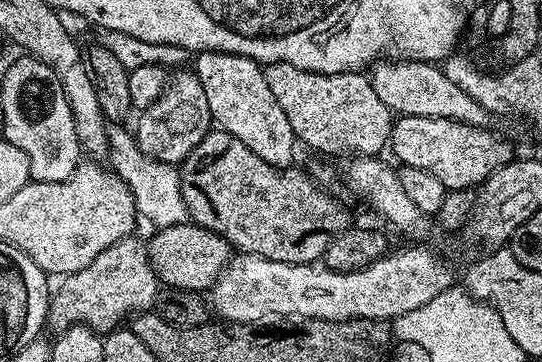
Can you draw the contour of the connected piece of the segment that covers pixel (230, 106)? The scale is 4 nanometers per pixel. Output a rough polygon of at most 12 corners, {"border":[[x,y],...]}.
{"border":[[197,54],[210,120],[277,169],[295,164],[288,115],[264,68]]}

